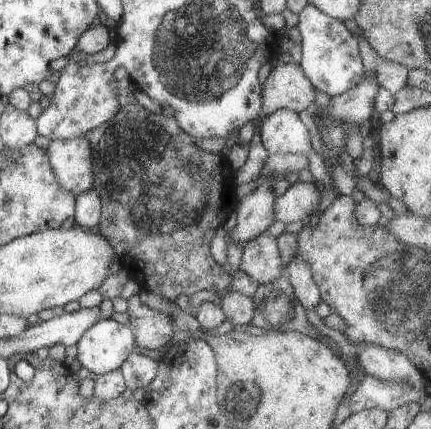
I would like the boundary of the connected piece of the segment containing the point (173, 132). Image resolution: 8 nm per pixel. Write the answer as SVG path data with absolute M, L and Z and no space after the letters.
M136 100L128 104L121 105L117 114L114 114L104 125L95 127L83 135L88 141L91 149L92 162L92 183L89 189L99 194L101 198L100 217L97 224L97 230L101 233L112 246L113 250L119 256L119 262L122 268L127 270L129 277L133 278L141 288L151 290L167 300L173 301L179 294L190 297L199 290L208 290L213 294L220 294L230 289L231 275L226 273L221 267L213 261L209 253L209 241L217 228L221 227L229 213L236 203L234 173L229 162L215 153L205 153L199 147L193 144L193 138L177 124L173 116L165 116L161 113L153 113L139 105Z

